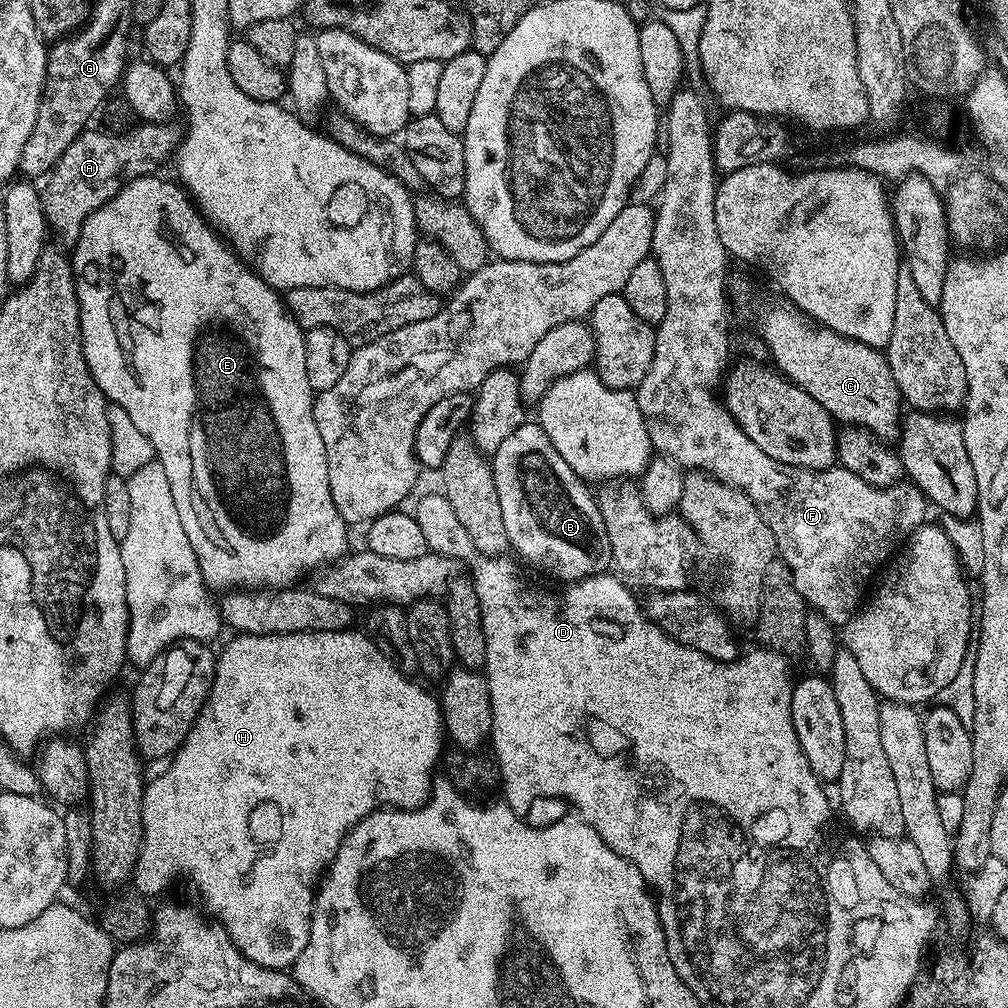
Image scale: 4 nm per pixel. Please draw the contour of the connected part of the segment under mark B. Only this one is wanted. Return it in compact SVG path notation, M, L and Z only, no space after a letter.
M526 422L518 426L518 430L514 430L514 434L510 434L506 442L502 442L502 446L491 453L490 463L494 486L498 486L498 503L502 505L502 519L506 525L508 542L511 551L516 551L515 555L521 561L524 559L538 571L545 572L556 580L564 580L563 582L585 580L609 571L612 551L593 489L578 474L574 474L570 466L566 466L566 458L562 458L562 454L554 450L554 442L546 438L539 423Z

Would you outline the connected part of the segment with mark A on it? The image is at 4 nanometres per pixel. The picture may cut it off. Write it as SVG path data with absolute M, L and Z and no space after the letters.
M140 122L123 134L116 134L120 136L111 136L112 132L108 130L92 131L81 132L70 146L66 146L66 154L58 158L46 177L49 184L42 188L44 218L49 229L60 235L61 245L75 245L86 218L103 204L110 203L125 181L136 182L151 177L148 175L155 168L162 167L167 160L169 163L182 139L181 129L176 129L172 122Z

